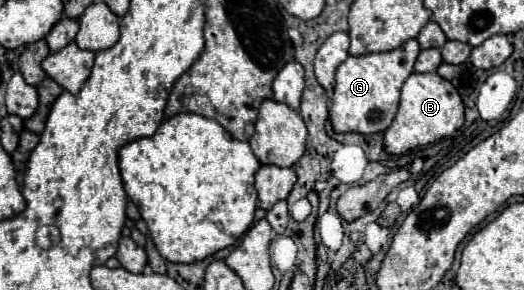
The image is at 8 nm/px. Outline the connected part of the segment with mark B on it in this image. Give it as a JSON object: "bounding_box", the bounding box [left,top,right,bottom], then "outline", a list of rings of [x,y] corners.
{"bounding_box":[383,72,463,154],"outline":[[[437,72],[429,74],[411,74],[401,88],[401,104],[395,120],[385,130],[383,144],[387,154],[405,154],[413,148],[427,146],[439,138],[451,136],[455,130],[463,126],[463,102],[459,92],[449,84],[449,80],[441,78]]]}

